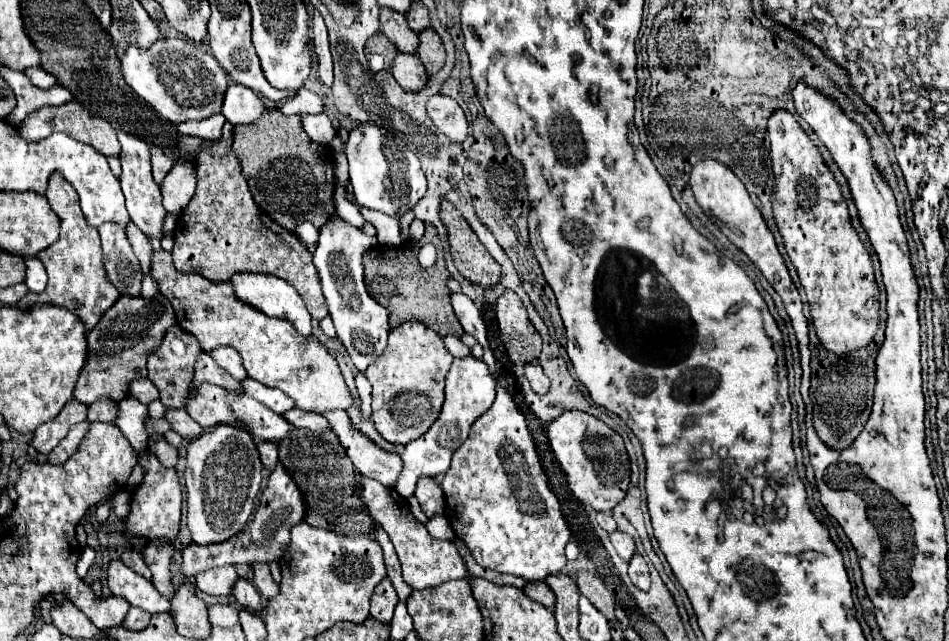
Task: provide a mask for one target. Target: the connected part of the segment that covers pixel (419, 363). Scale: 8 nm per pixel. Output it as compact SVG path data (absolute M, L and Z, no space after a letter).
M410 320L410 322L404 322L398 328L390 330L386 350L382 352L378 362L374 362L366 370L366 376L374 386L374 392L372 392L372 420L376 424L376 430L388 442L392 442L392 444L412 442L412 440L420 438L434 424L434 418L438 418L442 402L444 402L444 378L448 374L450 362L452 362L452 356L444 348L442 338L432 328L424 326L422 322Z

